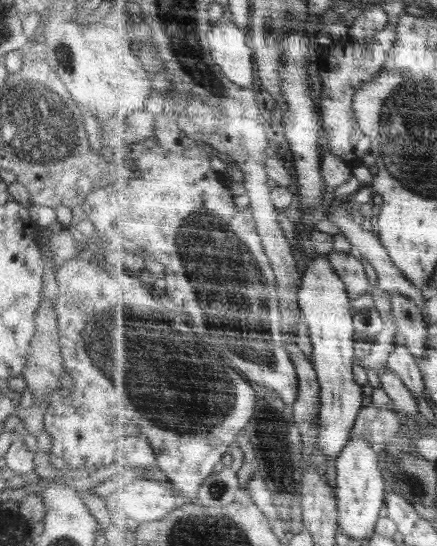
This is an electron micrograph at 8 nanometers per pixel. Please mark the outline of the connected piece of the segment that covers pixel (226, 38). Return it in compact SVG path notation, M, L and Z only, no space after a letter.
M220 21L209 32L212 54L229 80L249 88L257 80L253 48L247 42L247 34L235 22Z

